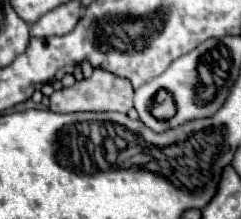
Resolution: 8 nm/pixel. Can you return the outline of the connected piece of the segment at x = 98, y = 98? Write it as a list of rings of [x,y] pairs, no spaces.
[[[95,69],[91,79],[83,79],[73,87],[65,87],[51,95],[55,113],[79,111],[119,111],[127,113],[133,107],[133,87],[127,79]]]

